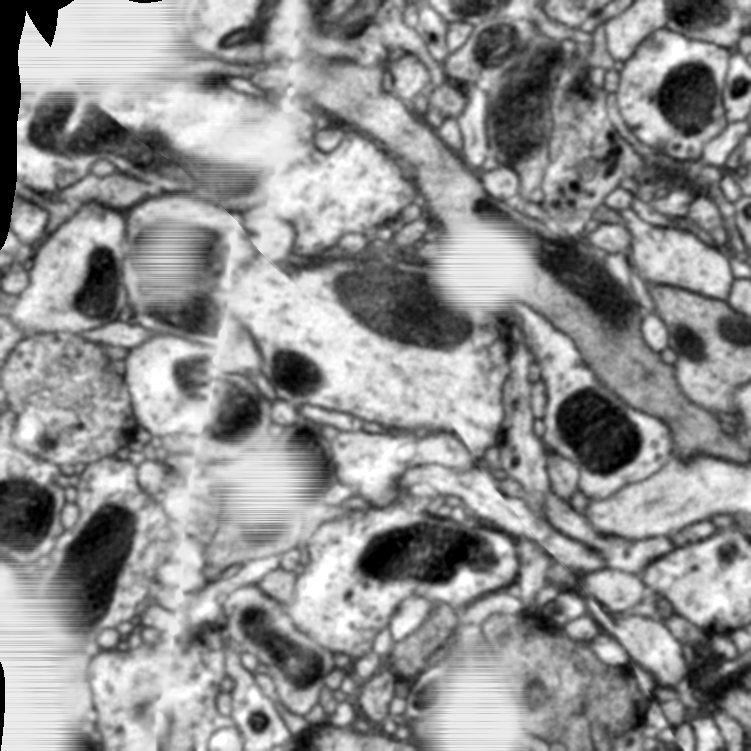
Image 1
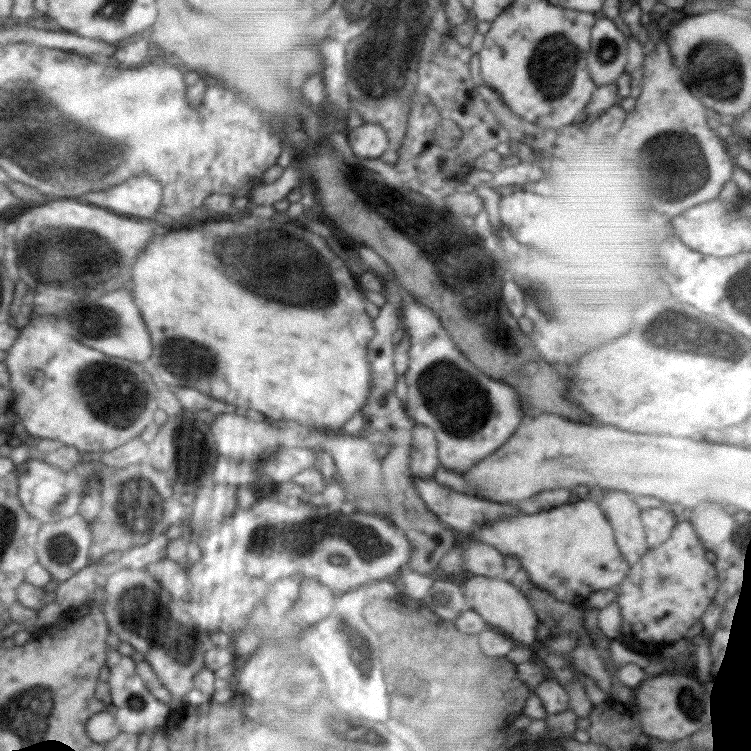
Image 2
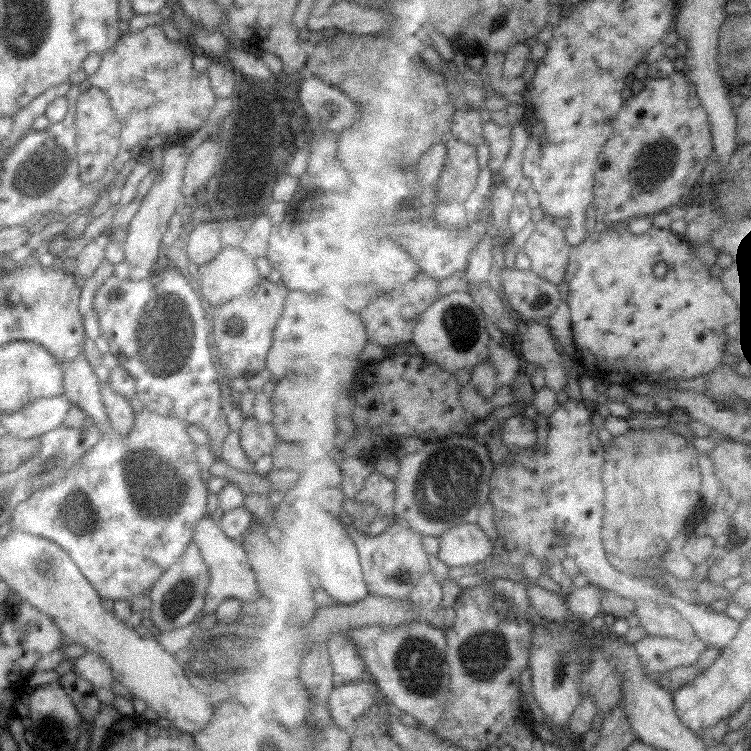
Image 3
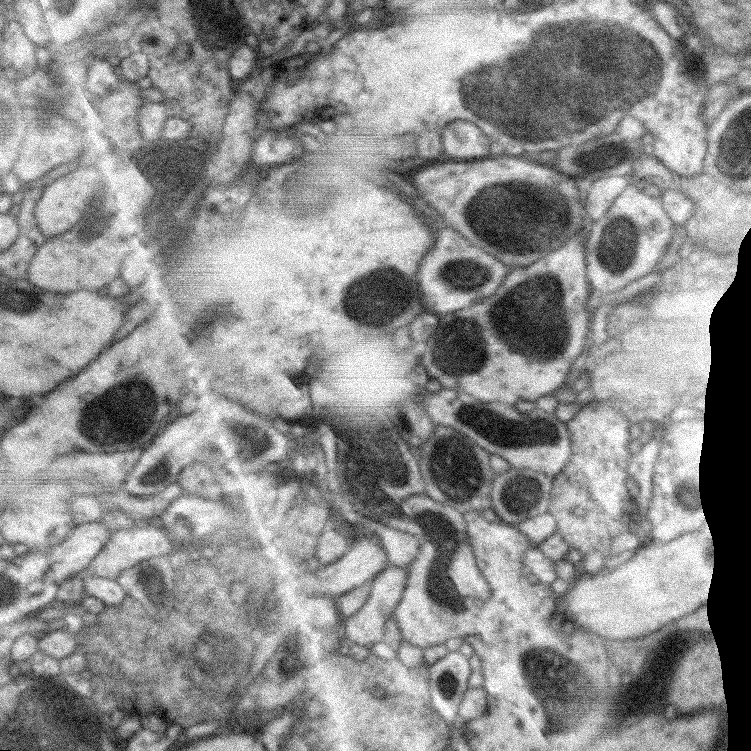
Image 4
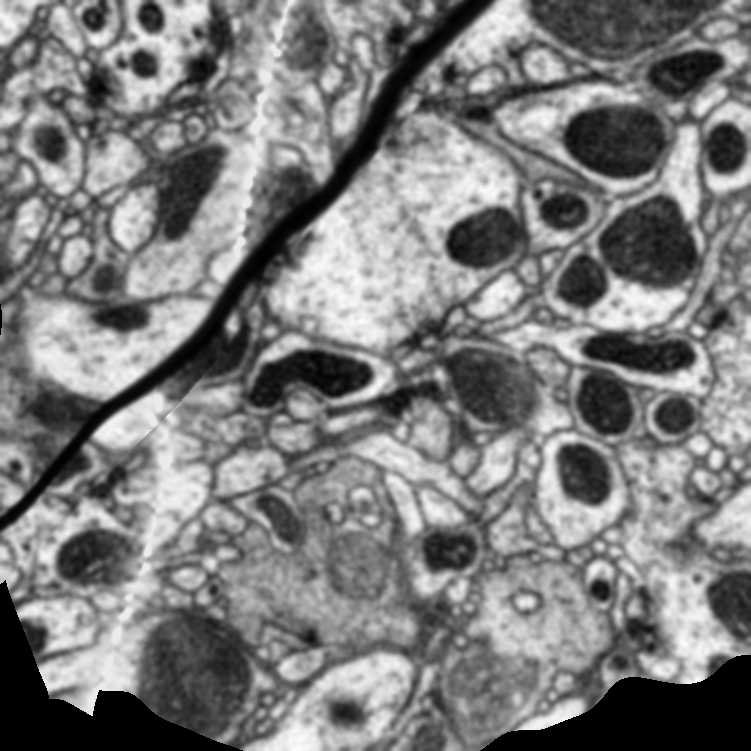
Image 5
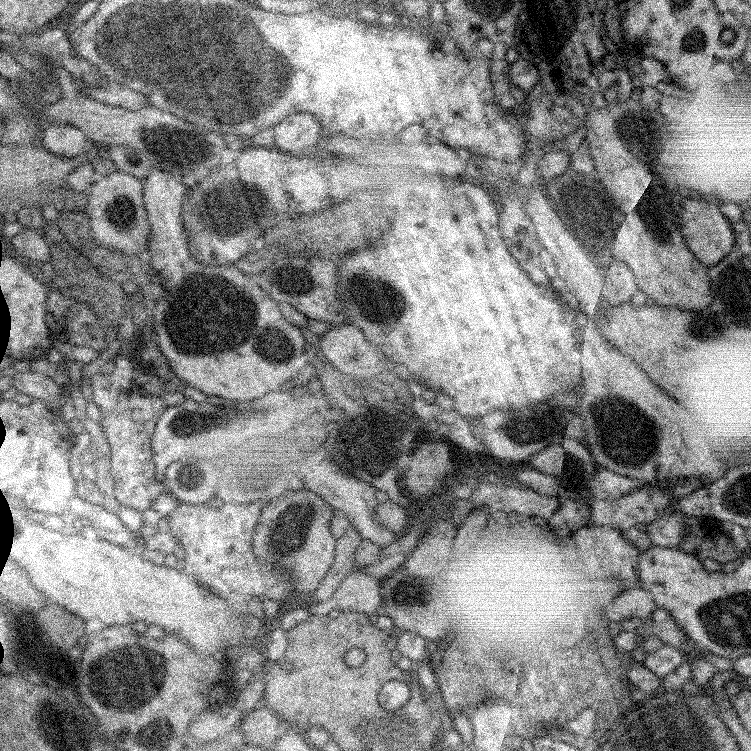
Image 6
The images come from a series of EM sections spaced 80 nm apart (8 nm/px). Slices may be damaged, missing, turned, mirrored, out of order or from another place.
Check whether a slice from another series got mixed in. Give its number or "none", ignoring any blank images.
3

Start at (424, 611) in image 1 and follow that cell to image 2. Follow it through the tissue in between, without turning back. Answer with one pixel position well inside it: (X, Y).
(280, 597)

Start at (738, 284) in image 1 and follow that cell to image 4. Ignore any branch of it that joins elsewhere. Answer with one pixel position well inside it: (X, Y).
(1, 233)

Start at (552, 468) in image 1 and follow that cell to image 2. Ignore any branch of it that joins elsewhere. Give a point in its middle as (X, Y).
(423, 459)

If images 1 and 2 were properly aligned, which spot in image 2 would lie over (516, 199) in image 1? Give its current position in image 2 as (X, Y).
(382, 161)

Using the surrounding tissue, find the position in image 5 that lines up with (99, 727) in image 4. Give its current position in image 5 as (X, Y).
(240, 656)

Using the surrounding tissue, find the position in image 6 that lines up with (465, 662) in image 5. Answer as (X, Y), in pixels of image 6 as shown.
(416, 715)

